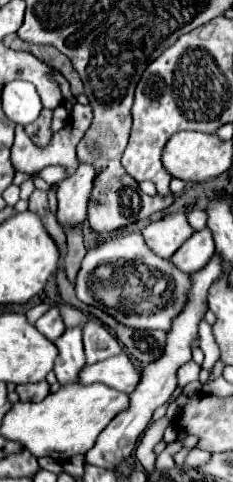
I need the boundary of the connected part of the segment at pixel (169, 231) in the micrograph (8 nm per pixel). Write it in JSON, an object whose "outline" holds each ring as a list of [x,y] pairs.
{"outline":[[[184,211],[168,213],[160,221],[154,221],[142,229],[148,247],[160,257],[174,255],[174,251],[178,251],[190,239],[192,233],[194,229],[190,227],[188,215]]]}

